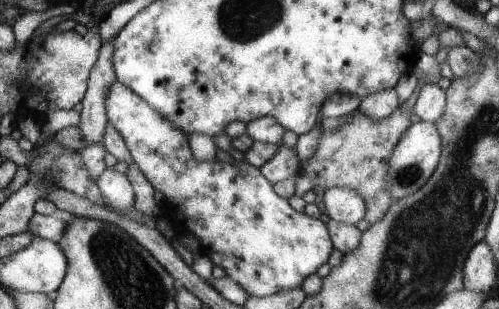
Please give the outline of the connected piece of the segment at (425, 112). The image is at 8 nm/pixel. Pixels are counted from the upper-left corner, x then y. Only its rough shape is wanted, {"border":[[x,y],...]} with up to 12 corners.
{"border":[[437,84],[419,85],[414,118],[435,124],[446,106]]}

